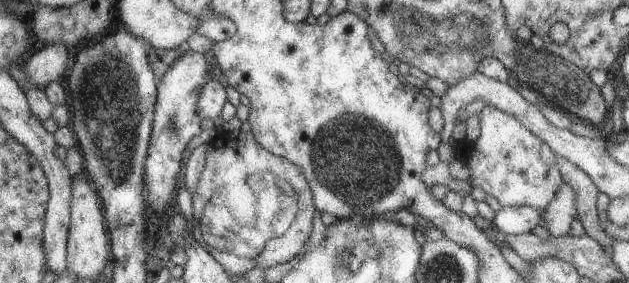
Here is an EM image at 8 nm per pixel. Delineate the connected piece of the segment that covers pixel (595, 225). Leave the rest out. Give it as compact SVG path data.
M559 156L561 175L575 193L576 218L580 221L584 233L595 239L603 247L611 247L613 239L605 235L605 223L599 220L595 210L598 189L579 167Z

